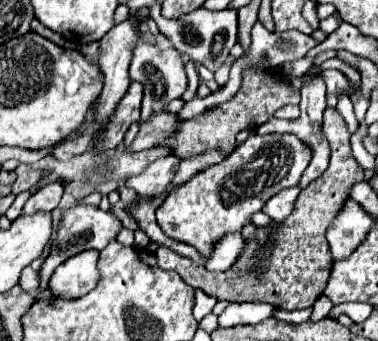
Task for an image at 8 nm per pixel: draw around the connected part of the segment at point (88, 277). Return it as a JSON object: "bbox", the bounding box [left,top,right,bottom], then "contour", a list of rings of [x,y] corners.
{"bbox":[49,250,99,300],"contour":[[[87,250],[63,262],[49,282],[49,290],[53,292],[53,296],[73,300],[93,290],[99,282],[97,254],[99,252],[95,250]]]}

